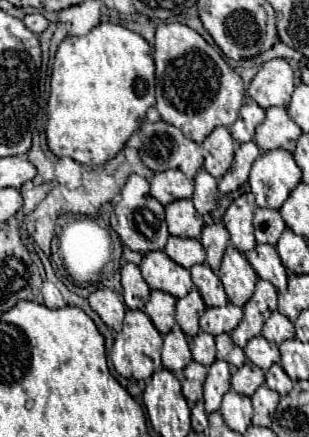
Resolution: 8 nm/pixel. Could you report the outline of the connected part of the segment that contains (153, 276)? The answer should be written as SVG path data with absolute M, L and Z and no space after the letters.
M160 250L148 252L140 264L140 270L142 270L142 276L144 276L146 284L150 286L150 290L168 292L174 298L182 298L194 288L190 272L186 268L178 266L176 262L172 262Z

